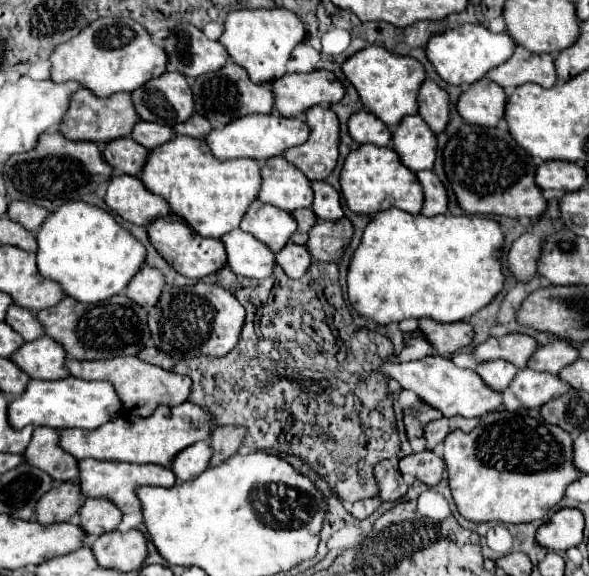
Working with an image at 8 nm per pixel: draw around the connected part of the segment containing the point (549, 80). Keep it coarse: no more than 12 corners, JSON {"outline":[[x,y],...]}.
{"outline":[[516,47],[488,77],[506,91],[522,83],[552,87],[554,57]]}

